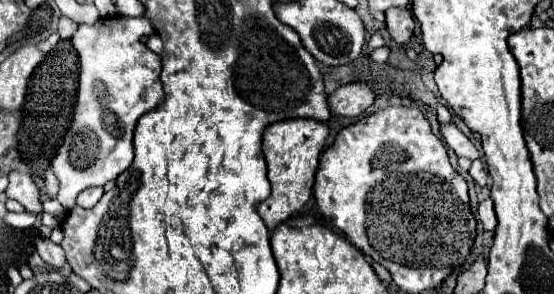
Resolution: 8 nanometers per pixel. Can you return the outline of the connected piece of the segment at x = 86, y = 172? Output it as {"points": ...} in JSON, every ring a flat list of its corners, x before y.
{"points":[[112,16,102,18,96,24,80,24,76,34,70,38,74,50,80,58,80,76,78,76,78,92,76,92,76,106,74,106,74,118,64,134,64,140,54,156,52,172,60,180,60,192,58,202,72,210,76,206,76,196,90,188,90,186,104,186,108,180,116,180,134,160,134,146,132,136,136,122,142,114,156,108,156,104,162,102,164,91,160,82,160,56,146,48,142,36,152,34,154,28,148,18,124,18,124,16]]}

